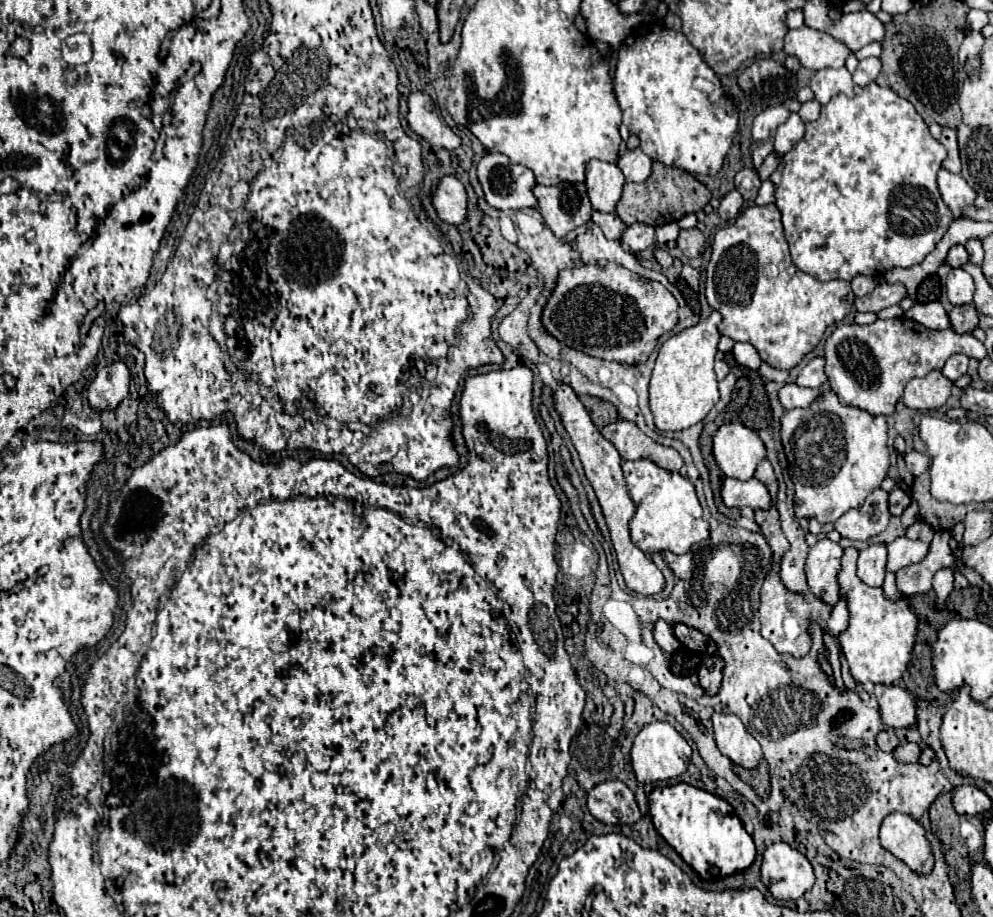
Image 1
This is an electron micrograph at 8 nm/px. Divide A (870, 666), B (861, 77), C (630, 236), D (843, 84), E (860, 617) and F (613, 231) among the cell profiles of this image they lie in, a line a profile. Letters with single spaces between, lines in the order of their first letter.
A E
B
C
D
F

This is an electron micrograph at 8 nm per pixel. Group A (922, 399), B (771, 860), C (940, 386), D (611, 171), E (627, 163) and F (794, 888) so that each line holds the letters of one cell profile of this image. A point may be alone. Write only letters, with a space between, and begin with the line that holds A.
A C
B F
D
E

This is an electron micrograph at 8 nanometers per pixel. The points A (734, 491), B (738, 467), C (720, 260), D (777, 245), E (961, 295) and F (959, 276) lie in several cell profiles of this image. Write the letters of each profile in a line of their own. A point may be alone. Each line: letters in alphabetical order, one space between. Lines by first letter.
A
B
C D
E F

